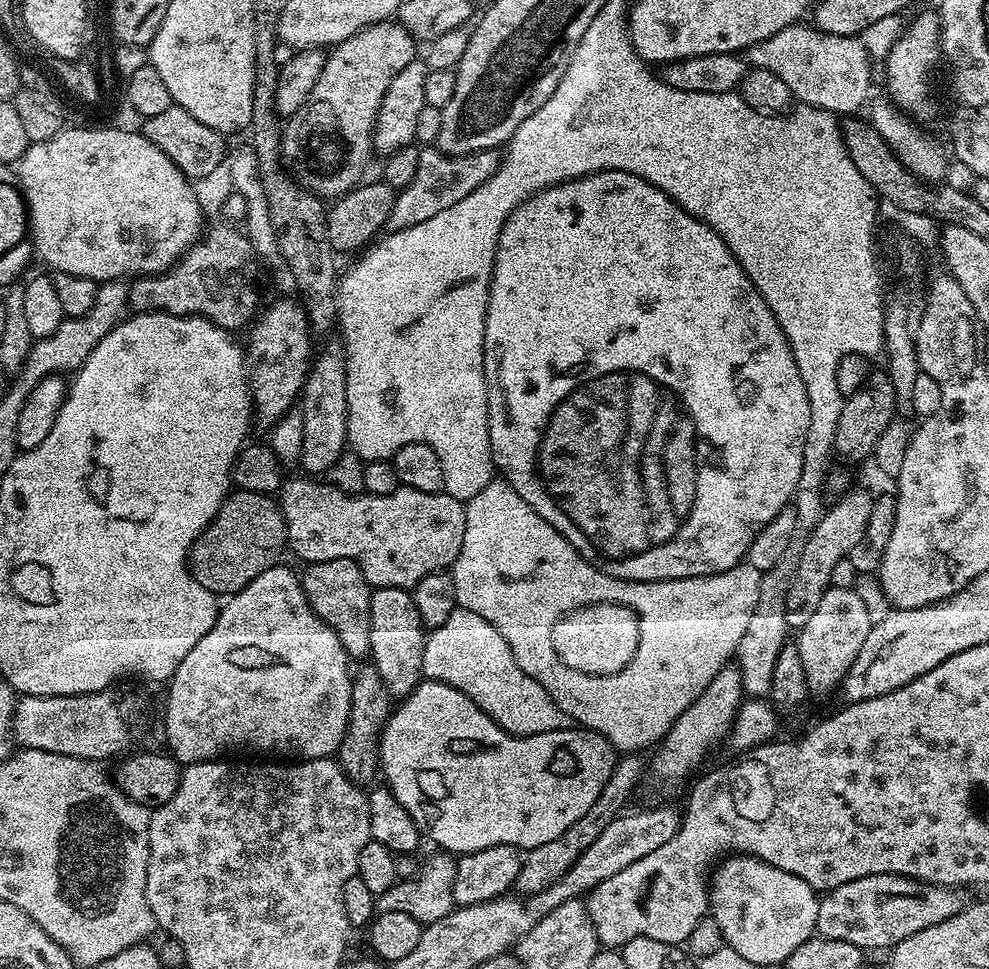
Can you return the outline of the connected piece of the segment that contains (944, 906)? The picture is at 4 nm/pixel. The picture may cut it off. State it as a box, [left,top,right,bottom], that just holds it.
[816,874,966,950]

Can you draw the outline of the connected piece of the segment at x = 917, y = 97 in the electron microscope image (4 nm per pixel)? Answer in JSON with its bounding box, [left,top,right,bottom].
[882,11,941,118]

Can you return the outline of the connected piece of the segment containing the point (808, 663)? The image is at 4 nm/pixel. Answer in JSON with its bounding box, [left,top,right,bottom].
[794,587,873,696]

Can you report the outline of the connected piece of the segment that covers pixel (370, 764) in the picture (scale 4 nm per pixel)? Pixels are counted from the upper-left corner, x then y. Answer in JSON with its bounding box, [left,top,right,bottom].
[338,662,394,785]

